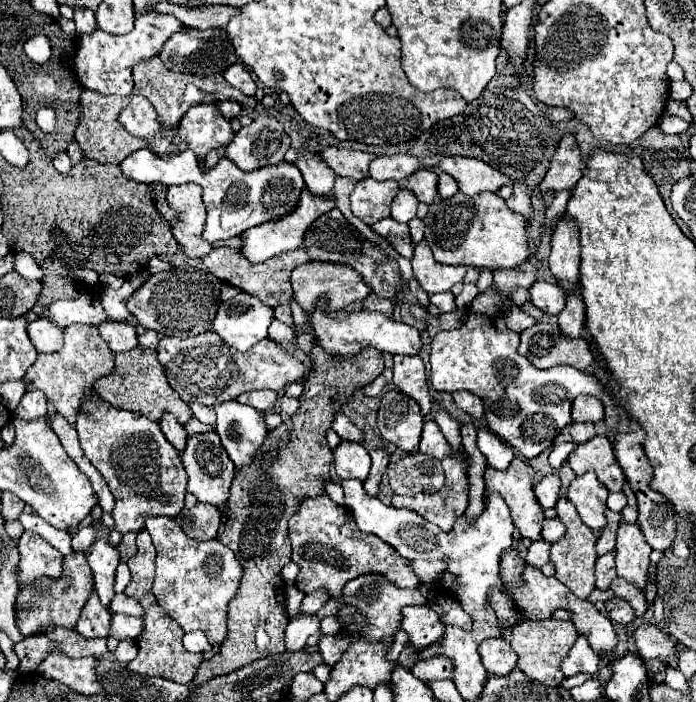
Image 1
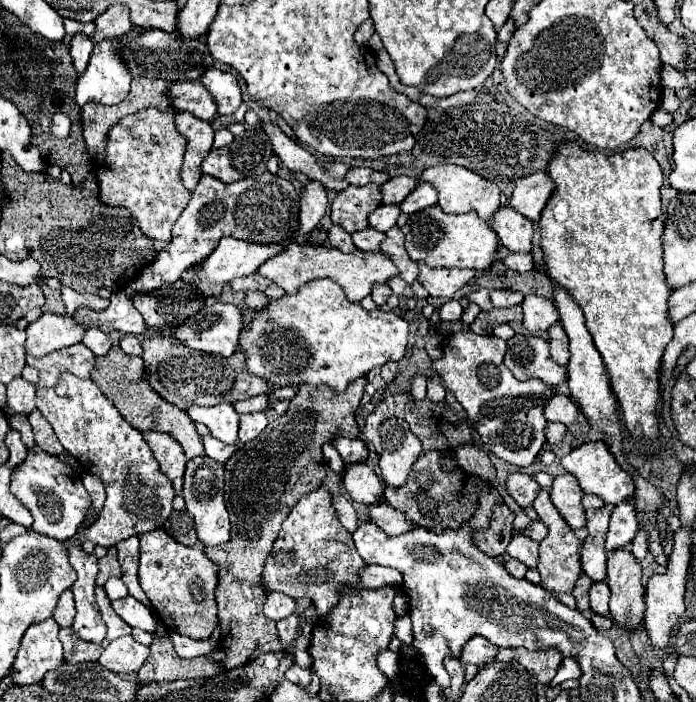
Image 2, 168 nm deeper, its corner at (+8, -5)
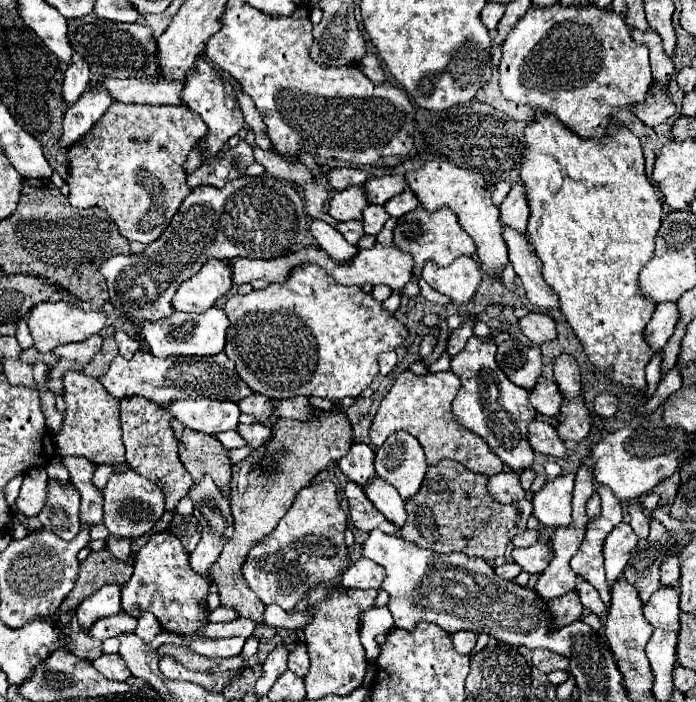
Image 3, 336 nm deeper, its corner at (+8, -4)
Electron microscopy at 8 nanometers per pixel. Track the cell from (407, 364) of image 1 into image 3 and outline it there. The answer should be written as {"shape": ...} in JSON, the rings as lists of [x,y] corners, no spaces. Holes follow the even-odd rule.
{"shape":[[[384,352],[384,354],[380,354],[378,356],[378,364],[380,364],[380,374],[386,376],[394,368],[394,364],[396,364],[396,352]]]}

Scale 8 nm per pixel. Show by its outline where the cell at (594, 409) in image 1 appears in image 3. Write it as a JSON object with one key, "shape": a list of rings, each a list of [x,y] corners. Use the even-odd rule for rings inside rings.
{"shape":[[[540,376],[536,386],[530,390],[530,404],[536,408],[536,412],[548,418],[556,418],[560,414],[562,404],[562,396],[558,396],[556,382],[552,378]]]}

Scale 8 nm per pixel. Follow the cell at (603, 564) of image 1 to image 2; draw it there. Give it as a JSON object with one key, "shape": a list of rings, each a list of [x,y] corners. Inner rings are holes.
{"shape":[[[582,573],[580,579],[578,579],[578,583],[576,583],[576,589],[574,589],[574,593],[572,593],[572,595],[576,597],[578,609],[580,609],[582,613],[588,613],[588,611],[590,611],[590,597],[588,597],[588,591],[590,591],[592,583],[594,583],[594,581],[590,581],[590,579],[586,577],[586,573]]]}

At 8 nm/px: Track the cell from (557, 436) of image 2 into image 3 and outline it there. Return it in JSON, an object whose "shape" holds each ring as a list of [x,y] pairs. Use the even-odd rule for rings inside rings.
{"shape":[[[534,420],[528,426],[528,444],[534,452],[550,454],[556,458],[568,458],[568,448],[558,440],[556,430],[550,422],[538,422]]]}

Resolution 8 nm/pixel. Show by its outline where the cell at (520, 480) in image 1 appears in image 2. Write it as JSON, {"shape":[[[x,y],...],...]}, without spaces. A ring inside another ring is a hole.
{"shape":[[[516,533],[506,549],[510,557],[522,561],[526,567],[534,569],[536,567],[536,557],[538,557],[538,543],[532,541],[530,537],[524,537],[524,533]]]}

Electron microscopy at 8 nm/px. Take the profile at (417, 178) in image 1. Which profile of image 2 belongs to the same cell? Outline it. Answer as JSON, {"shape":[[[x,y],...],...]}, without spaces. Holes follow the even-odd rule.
{"shape":[[[392,177],[382,187],[382,201],[384,203],[402,203],[404,197],[408,197],[418,185],[418,179],[414,177]]]}

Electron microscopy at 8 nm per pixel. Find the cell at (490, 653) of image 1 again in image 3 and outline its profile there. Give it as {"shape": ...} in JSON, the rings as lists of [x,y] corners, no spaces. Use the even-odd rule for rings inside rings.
{"shape":[[[460,630],[460,632],[452,634],[450,638],[452,638],[456,652],[460,652],[460,654],[470,654],[472,648],[476,646],[476,634],[468,632],[468,630]]]}

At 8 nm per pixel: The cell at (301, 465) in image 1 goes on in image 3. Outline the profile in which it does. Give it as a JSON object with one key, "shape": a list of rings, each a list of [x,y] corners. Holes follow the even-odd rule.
{"shape":[[[340,410],[318,412],[318,418],[312,418],[308,422],[280,418],[280,424],[272,428],[272,434],[272,440],[268,440],[262,448],[252,450],[246,460],[234,464],[230,496],[234,536],[224,544],[224,550],[218,562],[212,566],[210,576],[210,580],[220,588],[222,606],[232,606],[240,616],[258,622],[258,628],[254,632],[256,638],[274,638],[276,630],[262,624],[264,604],[242,580],[244,576],[240,572],[240,564],[244,564],[248,548],[252,548],[256,540],[262,540],[276,528],[280,518],[292,506],[298,490],[308,486],[312,478],[322,472],[332,460],[340,460],[352,446],[352,428],[348,418]]]}

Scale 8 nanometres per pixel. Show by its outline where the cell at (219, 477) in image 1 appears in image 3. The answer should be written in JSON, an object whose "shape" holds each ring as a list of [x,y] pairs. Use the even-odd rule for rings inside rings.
{"shape":[[[204,476],[204,480],[200,484],[194,484],[188,498],[194,502],[194,516],[200,520],[202,524],[202,540],[198,542],[196,550],[190,554],[190,566],[202,574],[202,576],[210,576],[210,568],[212,564],[218,560],[222,546],[226,544],[226,540],[232,538],[232,512],[230,512],[230,504],[224,496],[220,496],[220,490],[216,488],[216,484],[212,484],[210,476]]]}

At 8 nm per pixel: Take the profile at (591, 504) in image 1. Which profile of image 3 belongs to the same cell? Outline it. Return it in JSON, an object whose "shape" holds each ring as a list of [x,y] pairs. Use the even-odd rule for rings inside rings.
{"shape":[[[574,474],[558,476],[548,480],[542,490],[532,496],[532,514],[538,518],[542,526],[558,528],[570,526],[572,522],[572,486]]]}

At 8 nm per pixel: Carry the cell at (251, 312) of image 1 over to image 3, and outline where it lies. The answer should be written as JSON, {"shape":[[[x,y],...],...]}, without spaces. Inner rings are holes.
{"shape":[[[212,306],[202,314],[174,312],[172,316],[158,320],[156,324],[144,324],[142,336],[146,338],[150,352],[154,356],[162,356],[162,358],[166,356],[212,356],[224,350],[226,328],[228,328],[228,320],[224,316],[224,310]]]}

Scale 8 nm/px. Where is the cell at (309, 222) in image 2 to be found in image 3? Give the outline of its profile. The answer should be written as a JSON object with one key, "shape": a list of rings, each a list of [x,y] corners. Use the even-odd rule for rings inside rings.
{"shape":[[[312,220],[310,234],[316,238],[318,246],[336,262],[336,264],[348,264],[356,254],[358,246],[348,244],[340,232],[336,232],[332,226],[328,226],[322,220]]]}

